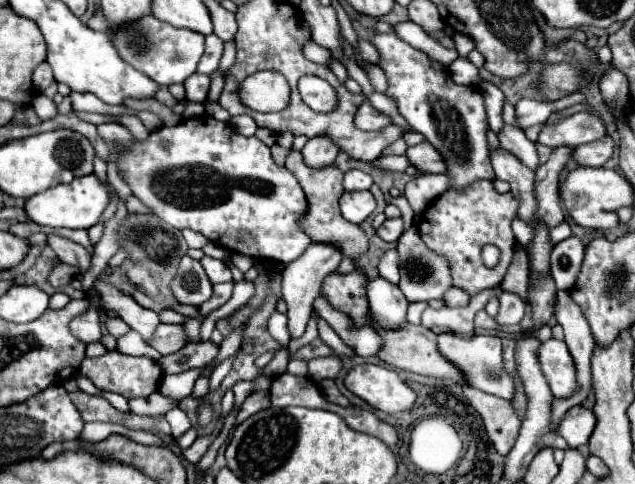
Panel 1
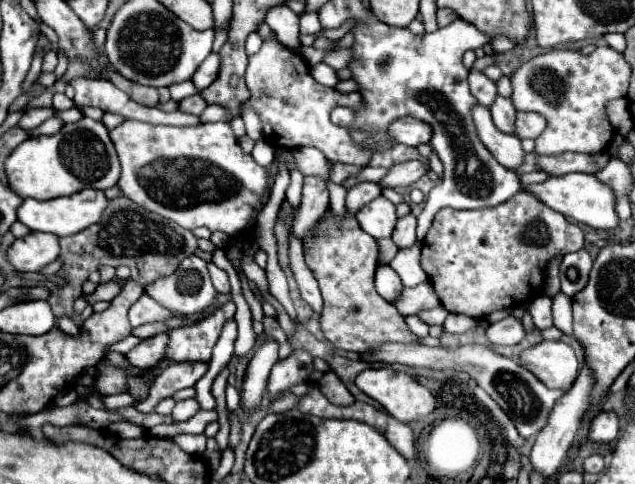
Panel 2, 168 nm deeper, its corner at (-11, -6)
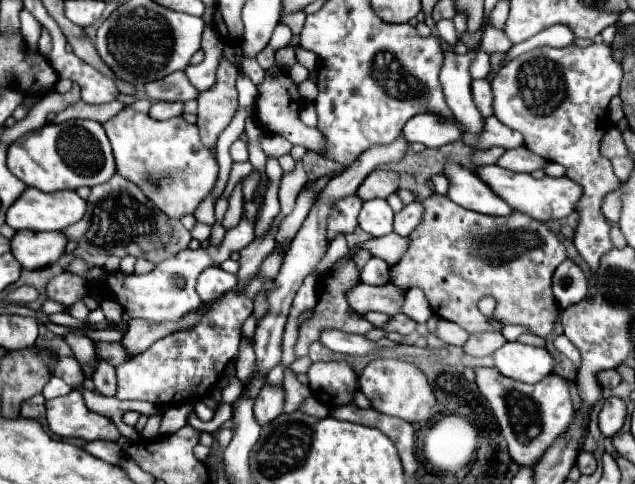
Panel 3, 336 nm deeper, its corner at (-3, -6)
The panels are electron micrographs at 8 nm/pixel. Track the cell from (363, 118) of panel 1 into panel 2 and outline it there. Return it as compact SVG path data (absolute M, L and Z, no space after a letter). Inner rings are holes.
M403 117L403 119L393 121L389 125L389 133L391 133L391 137L397 139L397 143L411 145L411 147L417 147L421 143L429 143L433 137L431 125L425 125L423 121L413 119L413 117Z

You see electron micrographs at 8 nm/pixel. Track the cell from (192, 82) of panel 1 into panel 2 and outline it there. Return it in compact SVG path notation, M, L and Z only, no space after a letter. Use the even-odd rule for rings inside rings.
M195 93L195 95L191 95L191 97L187 97L187 99L181 99L179 101L179 111L183 111L183 113L191 113L191 115L201 115L201 111L207 107L207 103L203 101L203 97L201 97L201 93Z

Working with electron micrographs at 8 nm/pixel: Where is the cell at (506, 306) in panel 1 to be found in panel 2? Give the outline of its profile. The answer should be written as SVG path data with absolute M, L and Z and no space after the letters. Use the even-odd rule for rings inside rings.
M505 317L497 323L493 323L485 331L491 345L517 345L525 337L523 323L515 317Z

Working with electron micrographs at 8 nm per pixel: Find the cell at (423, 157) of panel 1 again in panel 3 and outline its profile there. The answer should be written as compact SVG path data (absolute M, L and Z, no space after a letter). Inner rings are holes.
M375 169L363 183L361 189L357 191L357 195L363 201L369 199L387 199L391 193L395 193L399 189L399 173L395 171L387 171L387 169Z

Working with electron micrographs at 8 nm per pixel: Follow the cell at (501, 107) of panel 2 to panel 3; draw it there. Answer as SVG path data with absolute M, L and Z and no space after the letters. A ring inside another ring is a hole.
M477 79L471 83L471 93L473 93L473 101L477 105L477 109L481 111L483 117L491 117L493 115L493 93L491 93L491 85L487 79Z

